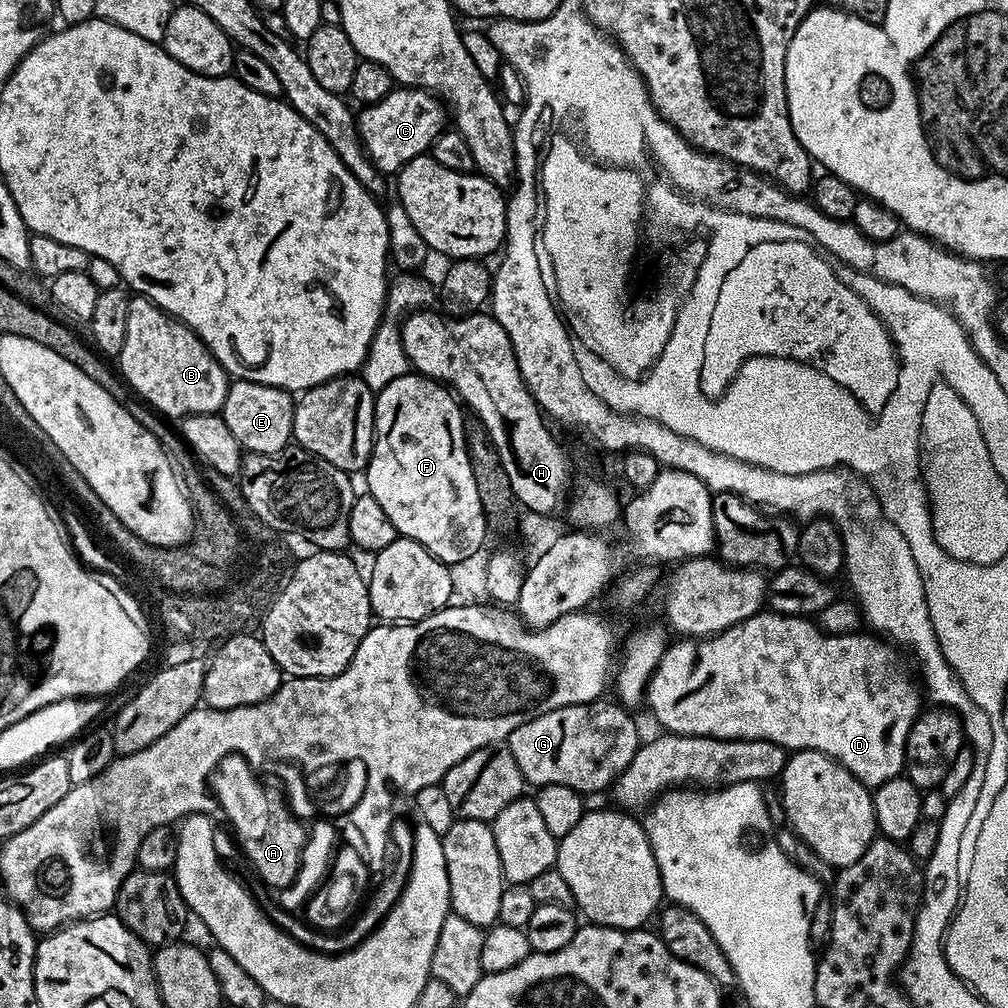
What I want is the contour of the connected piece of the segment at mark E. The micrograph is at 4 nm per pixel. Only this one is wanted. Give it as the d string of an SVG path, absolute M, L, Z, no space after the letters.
M233 379L228 385L222 415L226 426L230 426L230 434L234 434L234 438L238 438L241 449L248 452L274 454L278 450L289 447L292 440L294 400L283 388Z

